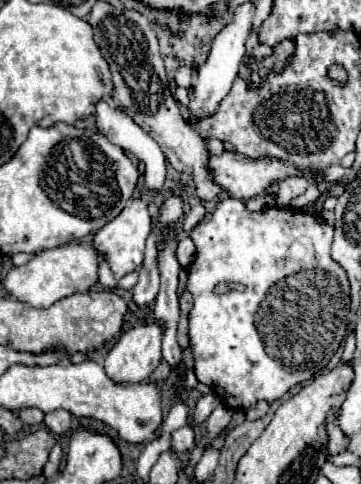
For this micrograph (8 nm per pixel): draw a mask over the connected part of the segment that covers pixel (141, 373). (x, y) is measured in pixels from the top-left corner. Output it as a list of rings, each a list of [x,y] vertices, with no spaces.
[[[158,321],[140,323],[132,329],[124,331],[124,335],[118,339],[118,343],[106,355],[104,369],[106,369],[108,377],[118,383],[138,383],[138,381],[148,379],[162,361],[162,335],[164,335],[164,329],[158,325]]]

